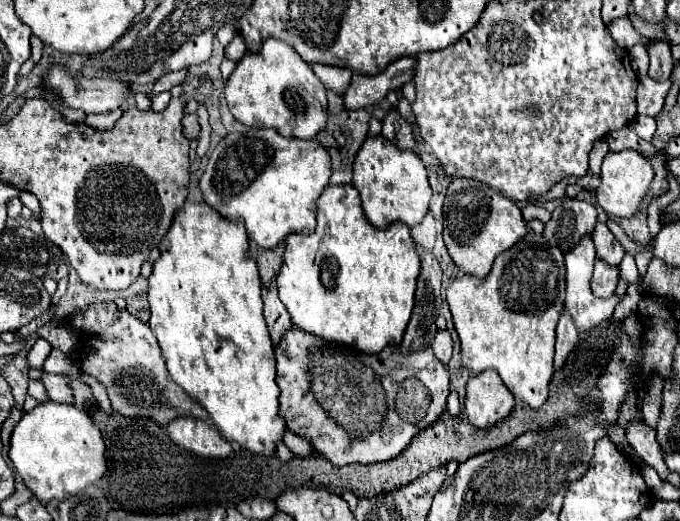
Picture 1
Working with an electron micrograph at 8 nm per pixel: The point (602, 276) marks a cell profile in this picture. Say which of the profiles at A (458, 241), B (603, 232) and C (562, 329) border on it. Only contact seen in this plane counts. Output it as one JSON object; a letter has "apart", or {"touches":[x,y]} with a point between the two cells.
{"A":"apart","B":{"touches":[606,262]},"C":"apart"}

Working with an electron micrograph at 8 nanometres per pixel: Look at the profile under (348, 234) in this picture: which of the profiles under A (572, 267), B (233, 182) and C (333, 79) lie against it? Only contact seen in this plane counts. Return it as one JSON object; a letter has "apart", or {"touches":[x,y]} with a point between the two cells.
{"A":"apart","B":{"touches":[316,218]},"C":"apart"}

